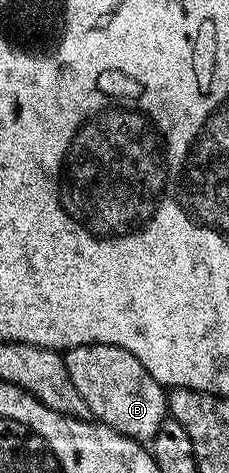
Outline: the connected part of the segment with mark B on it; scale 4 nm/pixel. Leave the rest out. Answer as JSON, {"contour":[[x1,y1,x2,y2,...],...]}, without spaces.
{"contour":[[94,344,67,351,64,354,64,363,66,372,70,372,70,380,74,380,74,388,78,388,82,400,86,400,88,413,95,421,122,432,122,436,132,438,135,442,151,443,164,419,169,417,168,396,165,387,160,386,158,380,154,380,154,376,146,372,146,368,142,368,138,356,130,356,126,348,118,348,110,344]]}

